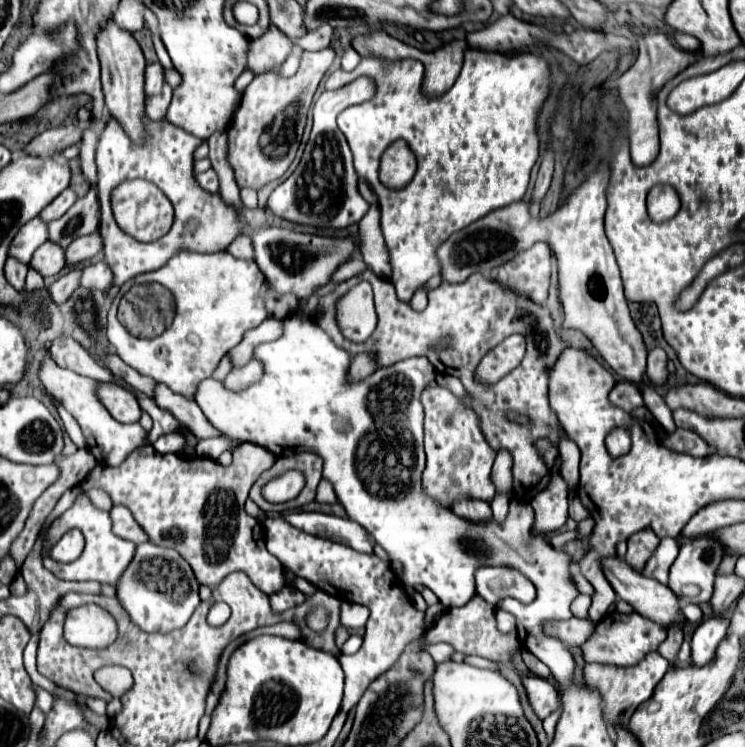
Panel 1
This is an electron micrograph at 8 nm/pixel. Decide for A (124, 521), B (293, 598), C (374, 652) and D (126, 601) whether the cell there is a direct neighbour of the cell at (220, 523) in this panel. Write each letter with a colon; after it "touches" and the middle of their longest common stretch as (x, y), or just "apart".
A: touches (134, 519)
B: touches (278, 590)
C: touches (274, 556)
D: touches (181, 558)

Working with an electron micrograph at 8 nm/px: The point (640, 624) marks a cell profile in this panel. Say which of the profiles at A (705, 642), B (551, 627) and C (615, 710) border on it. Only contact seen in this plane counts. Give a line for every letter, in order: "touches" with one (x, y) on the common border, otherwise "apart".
A: apart
B: touches (589, 636)
C: touches (622, 666)

